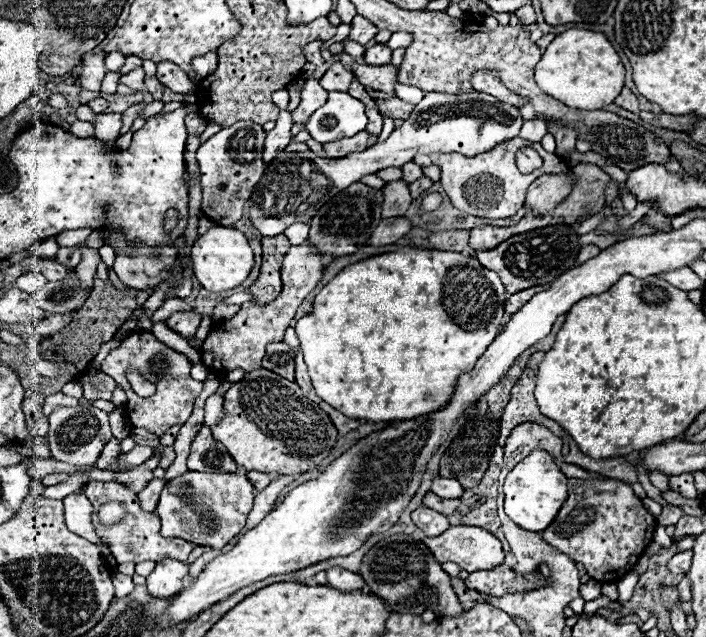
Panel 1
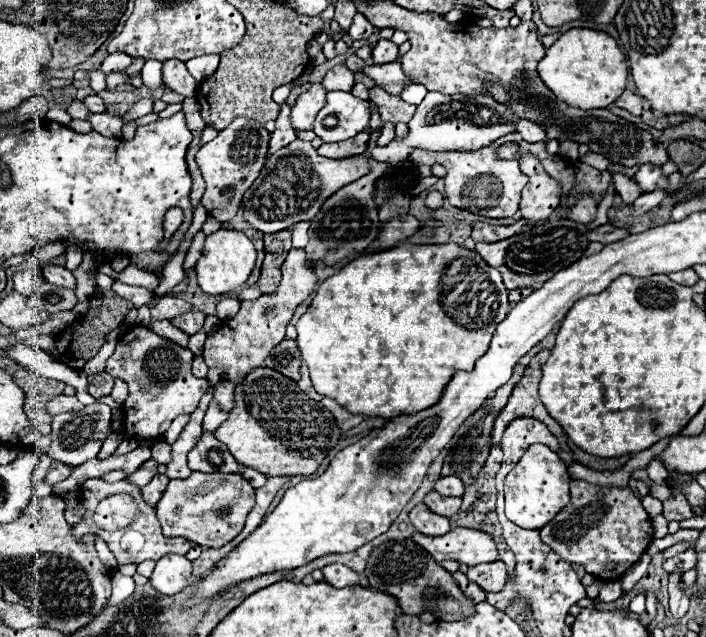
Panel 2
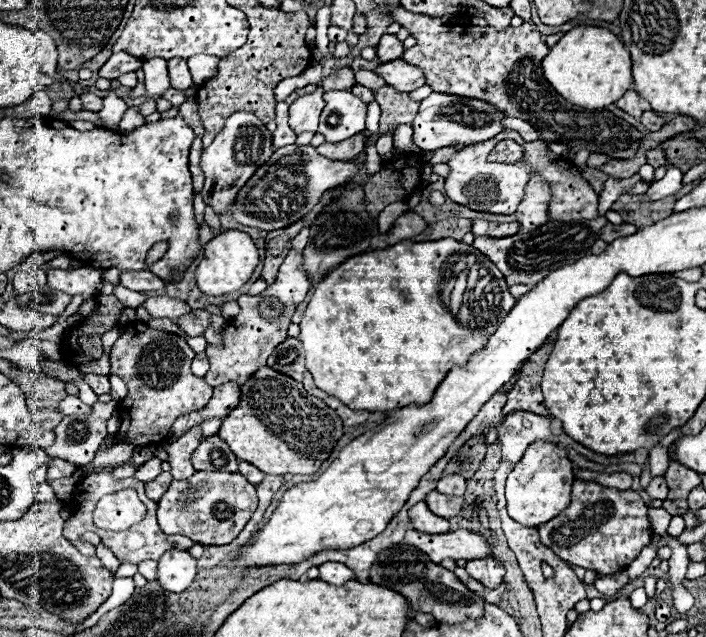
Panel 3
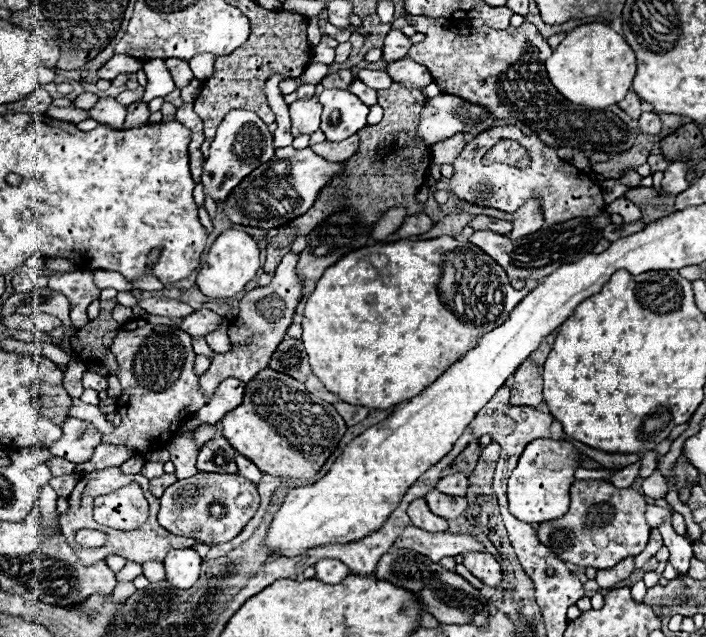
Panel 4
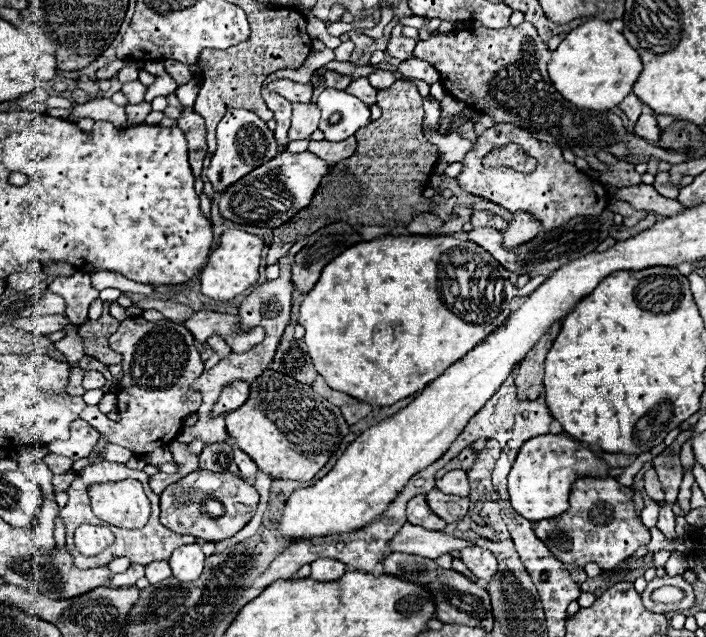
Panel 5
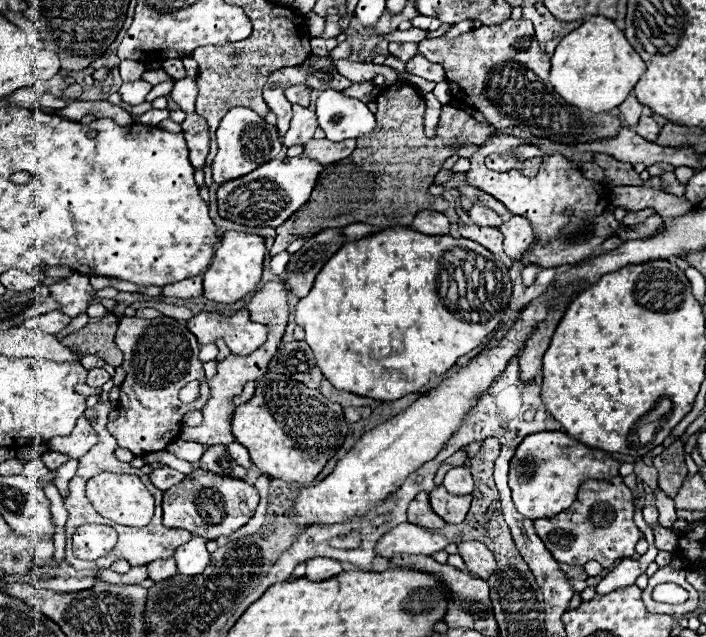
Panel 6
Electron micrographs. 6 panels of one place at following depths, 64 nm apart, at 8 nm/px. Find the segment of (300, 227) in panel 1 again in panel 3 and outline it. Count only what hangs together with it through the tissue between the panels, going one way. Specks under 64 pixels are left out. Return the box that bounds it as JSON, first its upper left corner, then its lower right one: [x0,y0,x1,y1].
[291,226,310,251]

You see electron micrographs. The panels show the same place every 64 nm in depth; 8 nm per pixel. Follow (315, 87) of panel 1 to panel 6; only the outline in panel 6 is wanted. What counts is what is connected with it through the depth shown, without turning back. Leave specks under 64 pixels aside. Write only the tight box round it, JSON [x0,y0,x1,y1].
[284,104,318,146]

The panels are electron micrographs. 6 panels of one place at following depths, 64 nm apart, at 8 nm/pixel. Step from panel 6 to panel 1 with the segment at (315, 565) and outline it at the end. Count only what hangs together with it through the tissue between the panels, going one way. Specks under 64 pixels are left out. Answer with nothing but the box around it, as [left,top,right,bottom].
[326,568,364,592]

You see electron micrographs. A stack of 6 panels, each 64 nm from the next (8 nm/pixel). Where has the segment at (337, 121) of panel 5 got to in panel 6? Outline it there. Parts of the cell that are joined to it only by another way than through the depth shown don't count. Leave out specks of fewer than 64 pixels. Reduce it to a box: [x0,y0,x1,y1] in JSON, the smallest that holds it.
[316,90,376,142]

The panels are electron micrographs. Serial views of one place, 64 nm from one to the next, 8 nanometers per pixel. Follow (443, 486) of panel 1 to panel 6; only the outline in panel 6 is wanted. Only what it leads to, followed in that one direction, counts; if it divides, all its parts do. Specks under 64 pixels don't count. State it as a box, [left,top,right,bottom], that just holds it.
[442,466,474,496]

